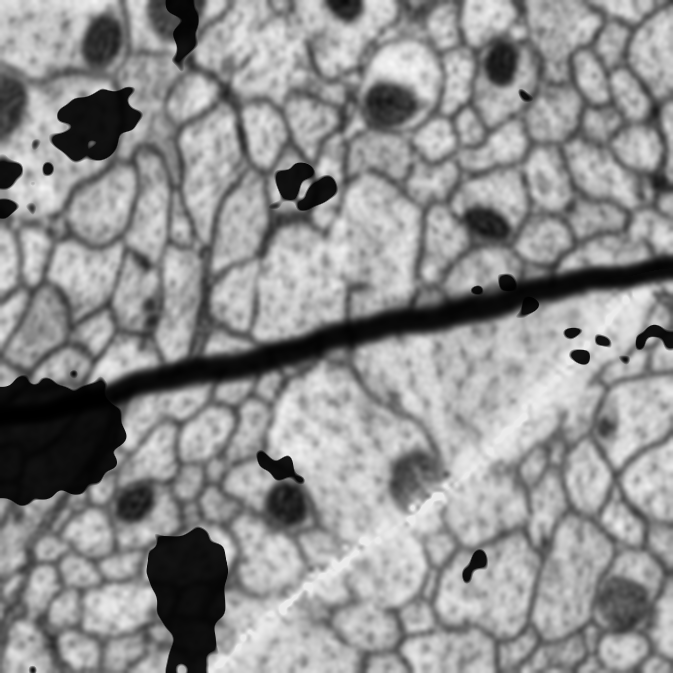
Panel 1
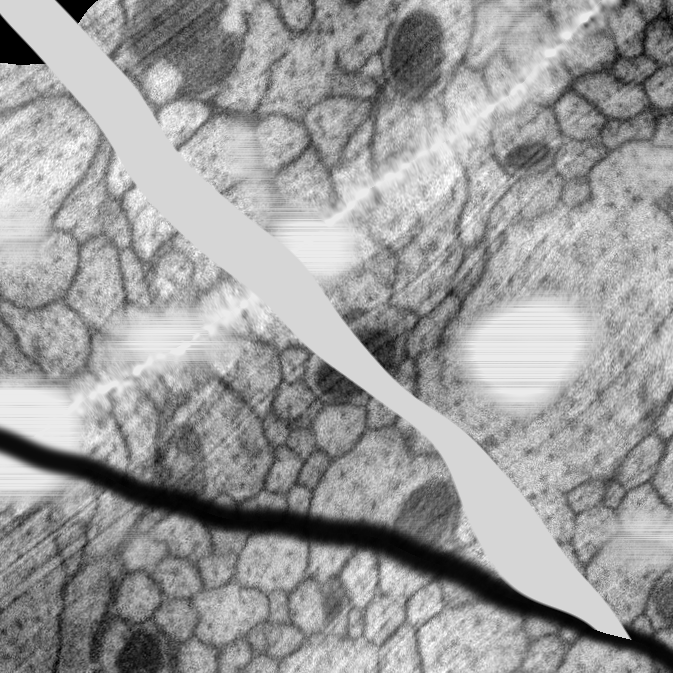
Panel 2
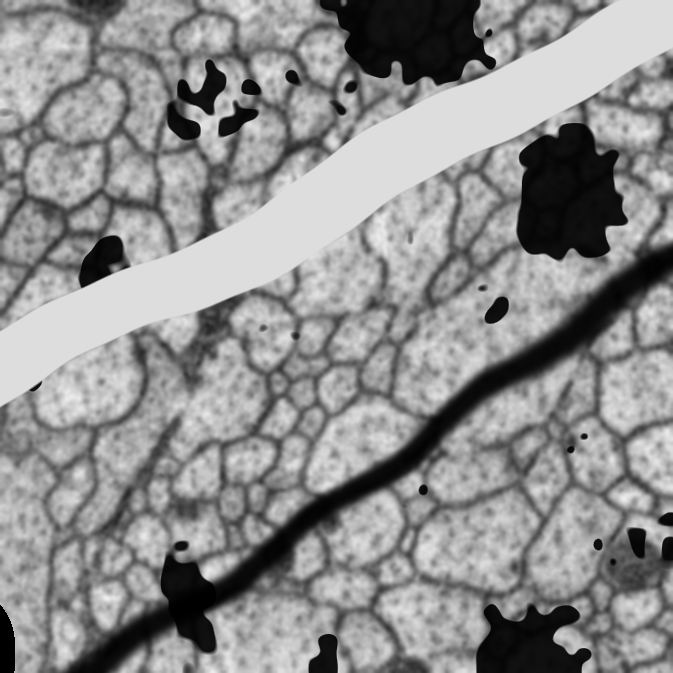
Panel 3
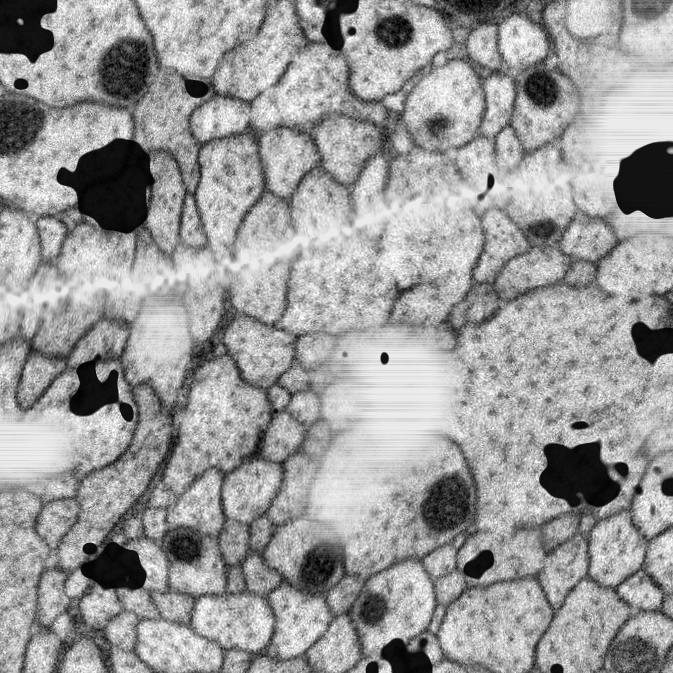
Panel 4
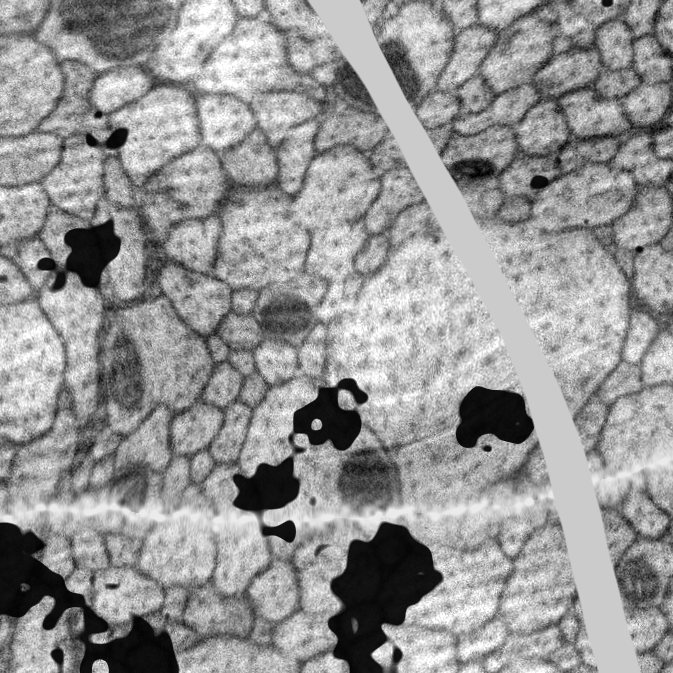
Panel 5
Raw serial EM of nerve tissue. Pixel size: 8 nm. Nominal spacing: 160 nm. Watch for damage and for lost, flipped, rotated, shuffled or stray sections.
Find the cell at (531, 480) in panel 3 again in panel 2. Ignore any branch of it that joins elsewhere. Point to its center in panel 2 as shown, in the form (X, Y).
(593, 528)

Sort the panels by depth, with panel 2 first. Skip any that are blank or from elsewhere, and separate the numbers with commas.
2, 5, 1, 4, 3

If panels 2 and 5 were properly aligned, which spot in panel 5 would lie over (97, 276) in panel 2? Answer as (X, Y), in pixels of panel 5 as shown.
(72, 174)

